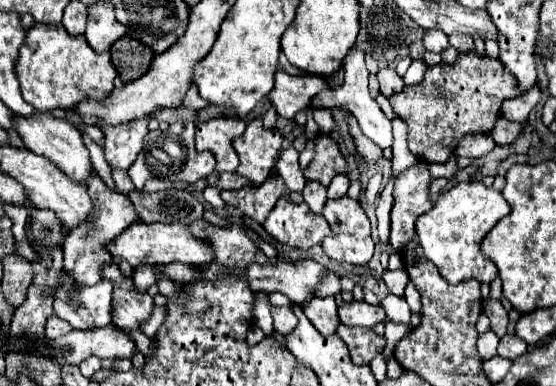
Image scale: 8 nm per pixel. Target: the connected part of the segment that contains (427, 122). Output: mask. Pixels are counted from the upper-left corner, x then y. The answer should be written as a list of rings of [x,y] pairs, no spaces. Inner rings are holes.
[[[462,53],[454,65],[442,61],[440,65],[430,67],[422,83],[404,87],[390,97],[394,113],[408,121],[408,147],[422,161],[446,163],[464,135],[490,133],[500,103],[508,97],[518,97],[516,79],[510,77],[510,73],[504,73],[498,59],[480,57],[474,67],[472,55],[474,53]]]

